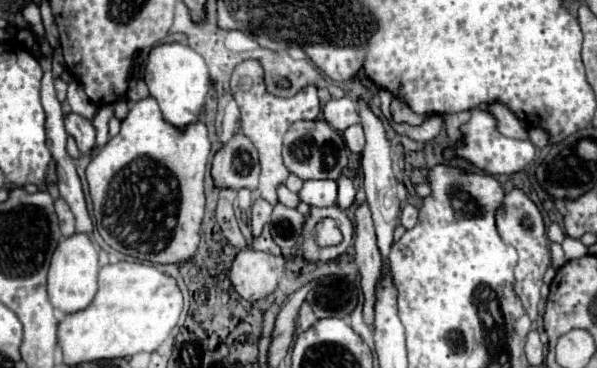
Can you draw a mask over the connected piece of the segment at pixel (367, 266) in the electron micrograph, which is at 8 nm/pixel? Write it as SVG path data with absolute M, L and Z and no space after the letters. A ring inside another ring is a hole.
M360 205L356 211L356 265L362 277L362 291L364 291L364 323L374 327L374 307L376 307L376 289L378 283L384 279L384 261L376 243L376 229L372 223L372 215L368 205Z

